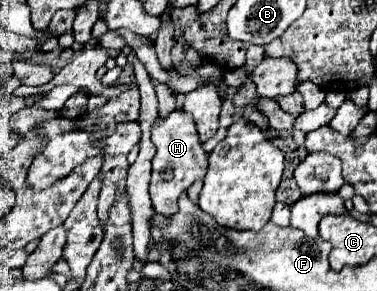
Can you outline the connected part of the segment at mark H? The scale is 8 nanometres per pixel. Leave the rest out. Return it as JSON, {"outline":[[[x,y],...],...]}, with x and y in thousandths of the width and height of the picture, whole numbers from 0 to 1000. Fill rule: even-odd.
{"outline":[[[459,378],[443,399],[422,399],[401,447],[401,481],[416,502],[416,529],[401,557],[401,632],[395,674],[411,729],[432,742],[454,742],[469,729],[469,680],[485,653],[496,653],[523,612],[538,612],[549,591],[549,529],[523,467],[523,440],[512,412],[485,378]]]}

